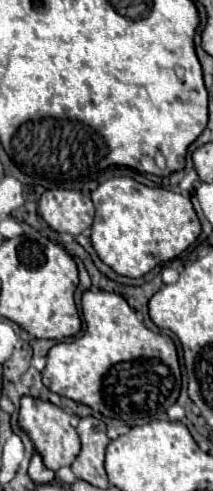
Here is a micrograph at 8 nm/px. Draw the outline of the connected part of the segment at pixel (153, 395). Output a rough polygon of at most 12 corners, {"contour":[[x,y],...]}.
{"contour":[[85,291],[43,385],[111,419],[165,421],[173,339]]}

